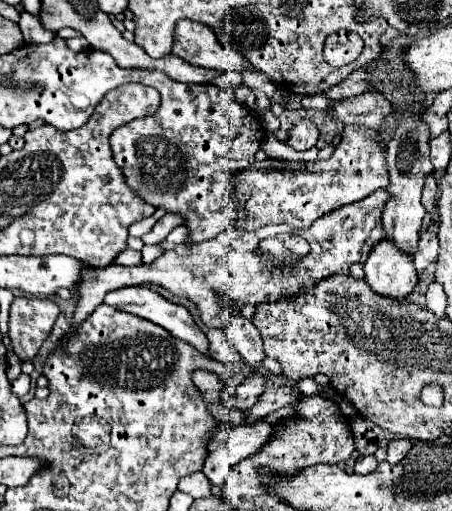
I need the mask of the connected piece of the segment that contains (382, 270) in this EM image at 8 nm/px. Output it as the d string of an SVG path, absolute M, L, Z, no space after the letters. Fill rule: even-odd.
M382 239L364 261L364 279L378 295L398 301L406 299L418 283L412 257L394 249L386 239Z

